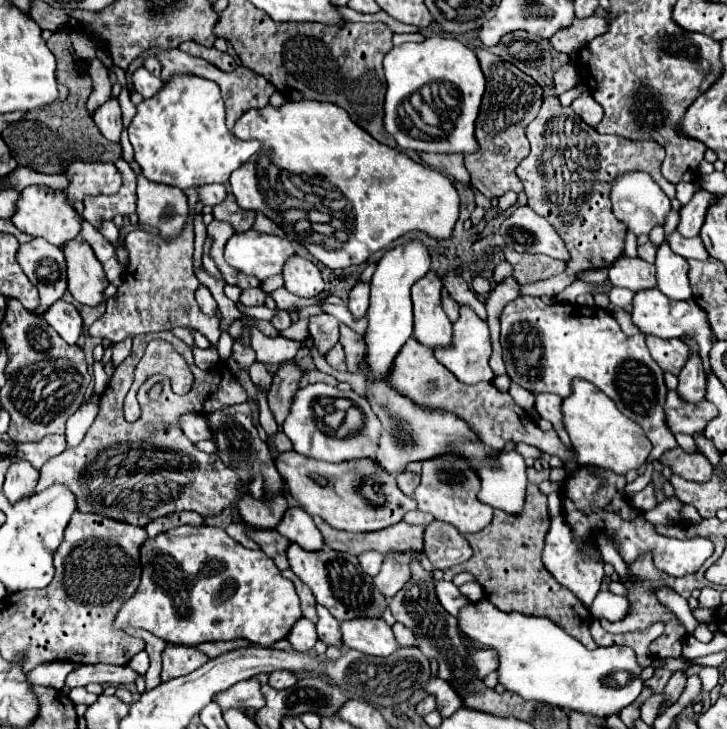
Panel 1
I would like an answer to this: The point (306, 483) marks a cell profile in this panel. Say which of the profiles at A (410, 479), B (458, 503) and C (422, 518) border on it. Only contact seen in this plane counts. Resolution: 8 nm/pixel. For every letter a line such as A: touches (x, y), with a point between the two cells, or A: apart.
A: touches (400, 488)
B: touches (415, 501)
C: touches (408, 511)

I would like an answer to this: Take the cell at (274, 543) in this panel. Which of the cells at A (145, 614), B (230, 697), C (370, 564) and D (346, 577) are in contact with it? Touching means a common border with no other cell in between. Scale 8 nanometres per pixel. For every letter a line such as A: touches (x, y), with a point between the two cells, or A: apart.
A: touches (271, 559)
B: apart
C: apart
D: touches (286, 555)

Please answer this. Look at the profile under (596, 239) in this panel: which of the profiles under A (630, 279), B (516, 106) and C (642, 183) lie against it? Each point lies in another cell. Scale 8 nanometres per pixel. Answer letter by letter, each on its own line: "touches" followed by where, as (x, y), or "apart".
A: touches (616, 259)
B: touches (529, 145)
C: touches (611, 185)

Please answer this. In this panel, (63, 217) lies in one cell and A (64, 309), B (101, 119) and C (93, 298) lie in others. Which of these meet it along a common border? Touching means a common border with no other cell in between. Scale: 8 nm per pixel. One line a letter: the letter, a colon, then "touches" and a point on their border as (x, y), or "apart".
A: apart
B: apart
C: touches (69, 240)

